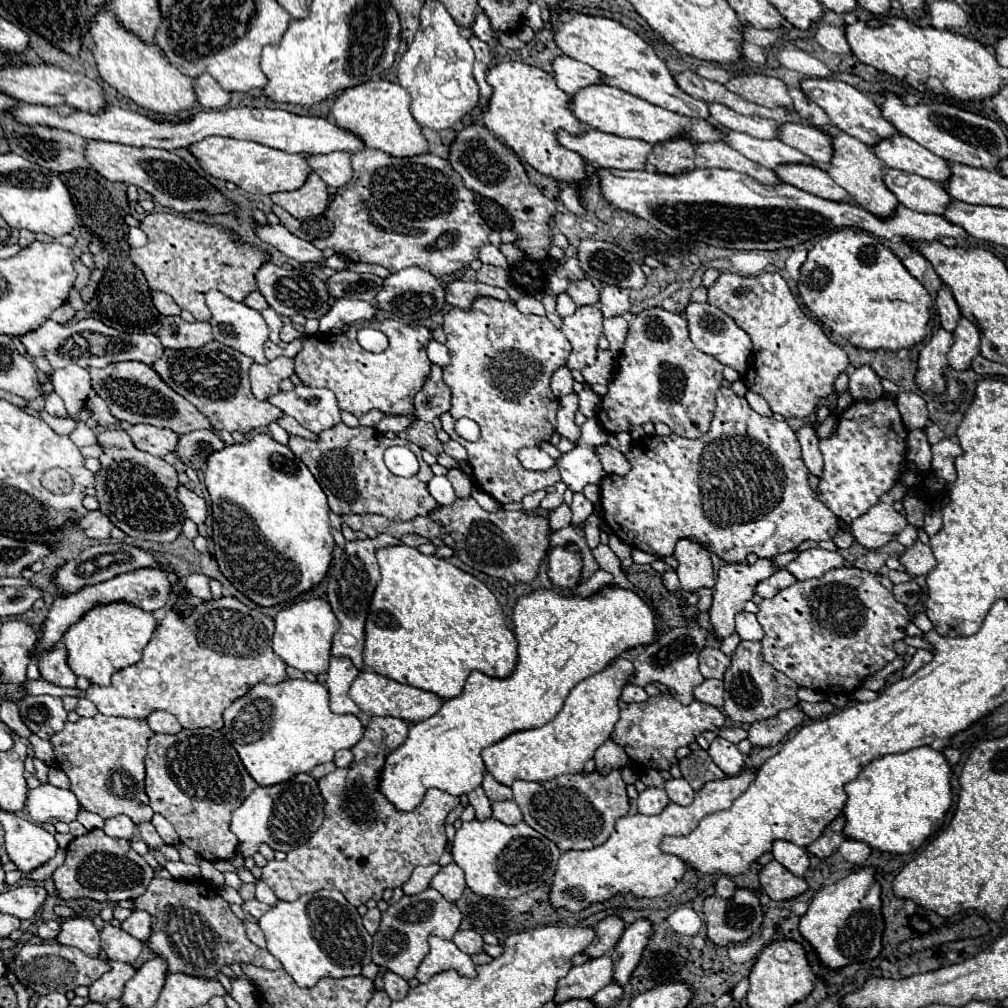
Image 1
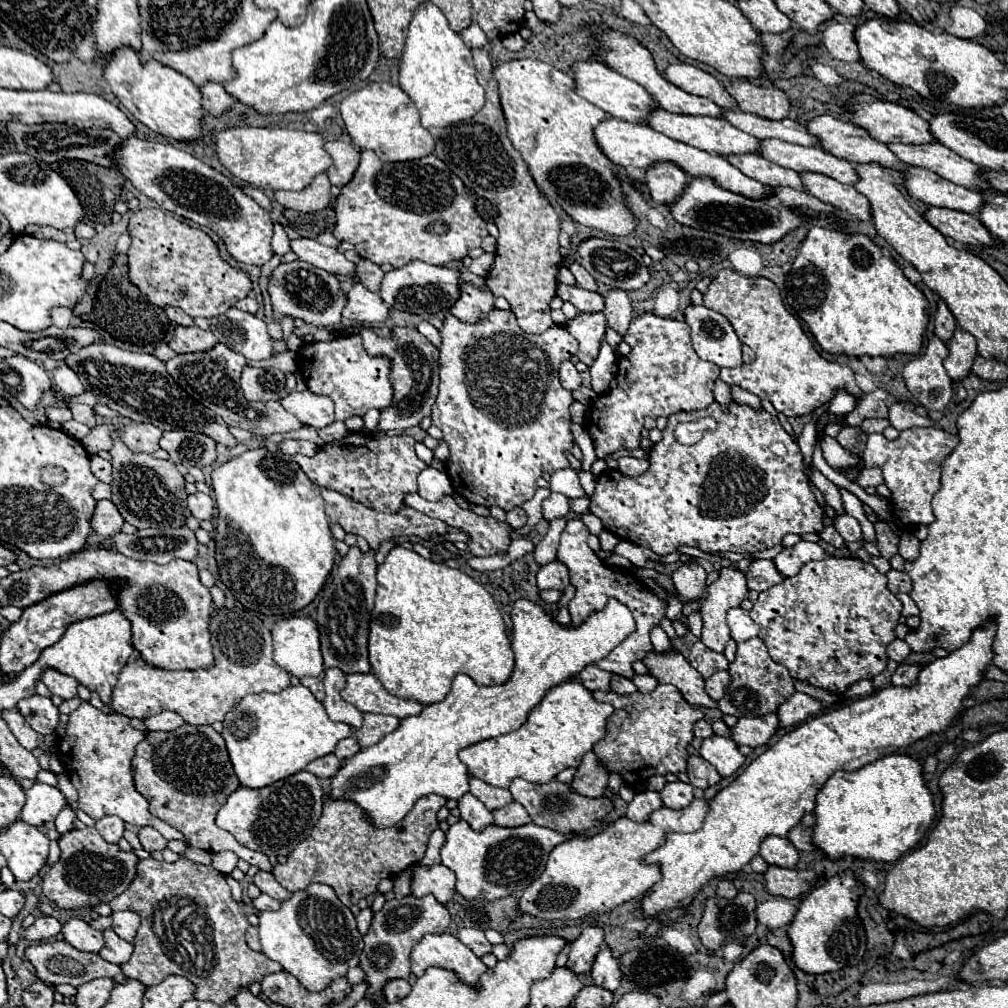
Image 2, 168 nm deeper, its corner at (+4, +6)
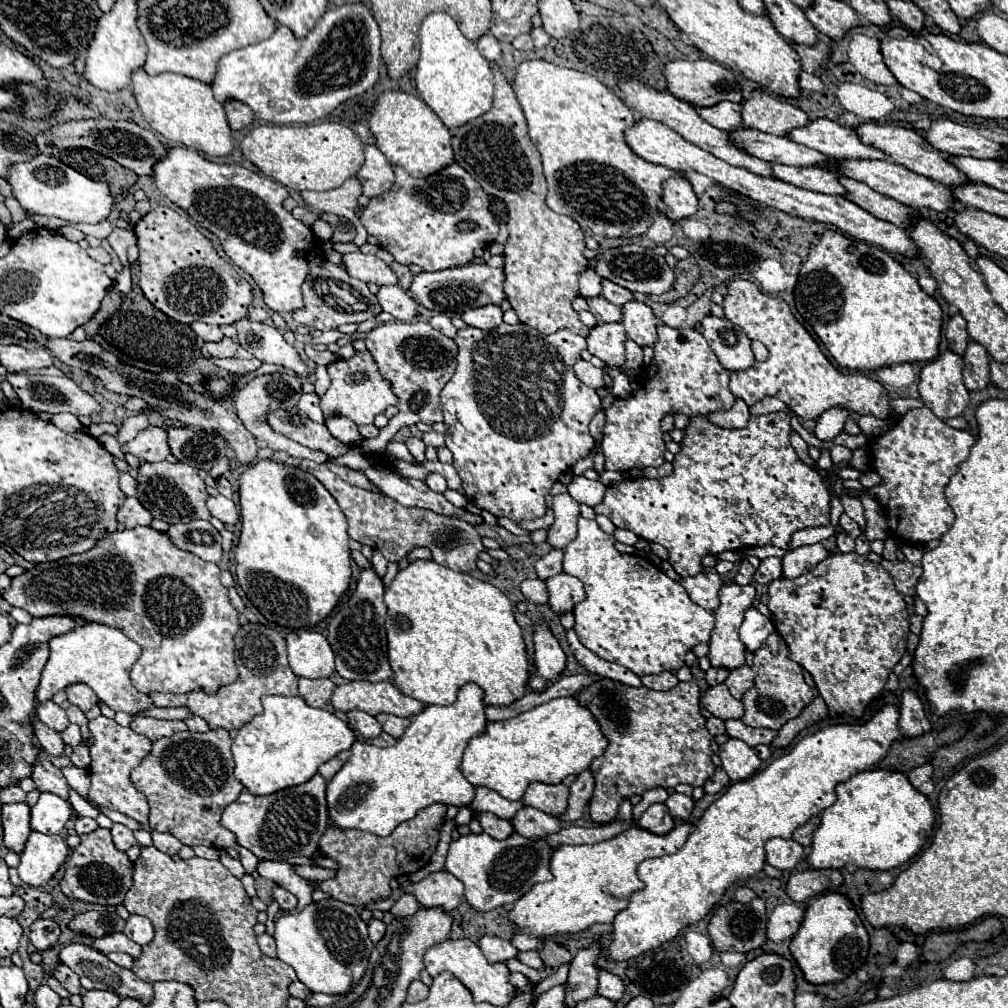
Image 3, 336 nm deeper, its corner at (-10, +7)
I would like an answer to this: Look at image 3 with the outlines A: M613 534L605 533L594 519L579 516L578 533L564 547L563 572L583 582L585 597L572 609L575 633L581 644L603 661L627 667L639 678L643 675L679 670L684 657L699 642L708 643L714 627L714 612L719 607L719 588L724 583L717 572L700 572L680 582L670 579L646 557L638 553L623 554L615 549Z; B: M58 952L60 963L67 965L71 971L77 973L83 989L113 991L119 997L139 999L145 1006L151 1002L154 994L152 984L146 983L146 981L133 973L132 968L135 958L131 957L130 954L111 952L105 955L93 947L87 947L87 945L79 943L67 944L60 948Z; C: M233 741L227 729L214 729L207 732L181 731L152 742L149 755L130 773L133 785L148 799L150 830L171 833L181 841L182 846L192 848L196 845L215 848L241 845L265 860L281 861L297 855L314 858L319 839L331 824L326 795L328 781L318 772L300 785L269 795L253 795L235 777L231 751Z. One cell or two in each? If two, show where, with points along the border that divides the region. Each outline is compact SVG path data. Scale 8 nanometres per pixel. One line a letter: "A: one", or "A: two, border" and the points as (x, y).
A: two, border (680, 581), (682, 587), (695, 602), (713, 612)
B: two, border (107, 955), (115, 963), (131, 969)
C: two, border (246, 790), (222, 811), (219, 820), (234, 834), (238, 844)

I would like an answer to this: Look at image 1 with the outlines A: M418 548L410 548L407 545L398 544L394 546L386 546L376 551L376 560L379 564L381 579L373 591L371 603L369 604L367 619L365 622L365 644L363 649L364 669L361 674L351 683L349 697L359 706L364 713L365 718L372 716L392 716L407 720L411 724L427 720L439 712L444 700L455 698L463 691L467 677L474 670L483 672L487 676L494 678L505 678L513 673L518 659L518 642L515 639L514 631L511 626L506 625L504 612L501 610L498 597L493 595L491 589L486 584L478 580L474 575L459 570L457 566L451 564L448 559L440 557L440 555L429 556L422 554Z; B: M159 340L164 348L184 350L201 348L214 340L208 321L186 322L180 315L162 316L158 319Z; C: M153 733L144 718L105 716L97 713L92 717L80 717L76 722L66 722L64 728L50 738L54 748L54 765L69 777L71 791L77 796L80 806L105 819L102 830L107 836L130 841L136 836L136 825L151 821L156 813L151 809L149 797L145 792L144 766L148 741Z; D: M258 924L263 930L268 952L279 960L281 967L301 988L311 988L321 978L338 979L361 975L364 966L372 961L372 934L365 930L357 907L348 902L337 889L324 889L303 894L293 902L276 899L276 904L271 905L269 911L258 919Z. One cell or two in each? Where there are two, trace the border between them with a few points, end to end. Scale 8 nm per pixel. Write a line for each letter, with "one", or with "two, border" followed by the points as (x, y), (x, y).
A: two, border (365, 668), (370, 668), (376, 673), (402, 683), (434, 691), (444, 699)
B: one
C: two, border (105, 819), (117, 814), (125, 814), (135, 825)
D: one

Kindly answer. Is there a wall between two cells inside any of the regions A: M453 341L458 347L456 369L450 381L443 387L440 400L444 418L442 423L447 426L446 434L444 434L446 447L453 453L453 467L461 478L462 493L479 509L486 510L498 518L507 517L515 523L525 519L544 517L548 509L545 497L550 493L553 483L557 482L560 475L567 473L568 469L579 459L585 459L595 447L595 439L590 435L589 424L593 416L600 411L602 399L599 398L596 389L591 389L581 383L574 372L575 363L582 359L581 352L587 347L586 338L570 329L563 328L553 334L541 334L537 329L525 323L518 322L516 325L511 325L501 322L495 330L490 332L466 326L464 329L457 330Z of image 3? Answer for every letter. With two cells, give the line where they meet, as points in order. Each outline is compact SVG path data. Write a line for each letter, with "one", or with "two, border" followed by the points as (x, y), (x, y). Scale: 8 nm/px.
A: one

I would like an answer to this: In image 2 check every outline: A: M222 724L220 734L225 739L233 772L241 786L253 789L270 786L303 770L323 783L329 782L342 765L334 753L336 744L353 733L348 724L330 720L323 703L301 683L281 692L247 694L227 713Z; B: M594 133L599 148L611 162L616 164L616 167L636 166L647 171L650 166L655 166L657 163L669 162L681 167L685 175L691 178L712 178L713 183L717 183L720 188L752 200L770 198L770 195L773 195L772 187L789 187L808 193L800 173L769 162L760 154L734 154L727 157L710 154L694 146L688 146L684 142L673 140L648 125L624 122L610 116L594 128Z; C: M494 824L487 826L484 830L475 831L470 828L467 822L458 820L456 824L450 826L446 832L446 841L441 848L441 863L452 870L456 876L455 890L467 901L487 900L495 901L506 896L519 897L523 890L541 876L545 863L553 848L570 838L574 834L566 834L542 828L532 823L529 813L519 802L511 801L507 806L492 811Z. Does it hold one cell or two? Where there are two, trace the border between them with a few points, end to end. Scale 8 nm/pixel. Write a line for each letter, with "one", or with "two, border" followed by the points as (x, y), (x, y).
A: two, border (333, 753), (327, 753), (313, 759), (305, 767), (306, 769)
B: two, border (726, 157), (746, 175), (771, 187)
C: two, border (494, 822), (496, 825), (505, 827), (515, 827), (531, 823)

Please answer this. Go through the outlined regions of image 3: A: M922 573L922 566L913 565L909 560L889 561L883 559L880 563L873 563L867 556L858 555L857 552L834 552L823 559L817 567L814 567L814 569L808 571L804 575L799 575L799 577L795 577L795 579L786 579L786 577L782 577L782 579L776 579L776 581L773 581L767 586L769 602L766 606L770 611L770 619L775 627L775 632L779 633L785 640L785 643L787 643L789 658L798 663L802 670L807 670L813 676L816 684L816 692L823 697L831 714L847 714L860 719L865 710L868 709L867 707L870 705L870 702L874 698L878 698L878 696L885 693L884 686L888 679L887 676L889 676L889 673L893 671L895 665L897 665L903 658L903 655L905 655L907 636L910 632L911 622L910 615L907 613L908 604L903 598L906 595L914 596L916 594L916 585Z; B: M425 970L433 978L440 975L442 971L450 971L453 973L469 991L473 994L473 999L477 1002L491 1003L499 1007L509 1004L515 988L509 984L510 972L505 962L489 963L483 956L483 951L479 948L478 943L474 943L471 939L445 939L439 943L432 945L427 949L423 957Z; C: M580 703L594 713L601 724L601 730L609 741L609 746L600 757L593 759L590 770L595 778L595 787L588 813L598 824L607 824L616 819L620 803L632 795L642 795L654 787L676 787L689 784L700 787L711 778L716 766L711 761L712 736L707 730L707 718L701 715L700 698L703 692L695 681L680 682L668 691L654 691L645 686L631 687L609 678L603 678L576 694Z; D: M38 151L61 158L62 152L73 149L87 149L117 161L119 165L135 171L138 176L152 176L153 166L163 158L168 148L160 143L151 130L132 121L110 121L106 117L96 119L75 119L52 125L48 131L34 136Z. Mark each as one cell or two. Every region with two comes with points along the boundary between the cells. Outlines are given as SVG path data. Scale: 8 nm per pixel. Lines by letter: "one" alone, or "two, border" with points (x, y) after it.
A: two, border (880, 562), (890, 575), (894, 586), (904, 595)
B: one
C: one
D: one

